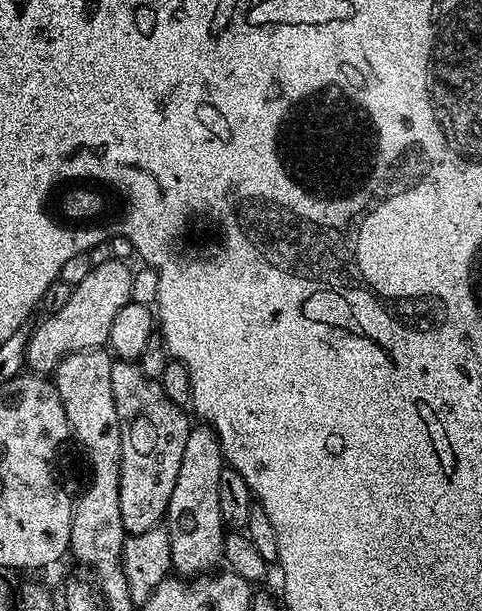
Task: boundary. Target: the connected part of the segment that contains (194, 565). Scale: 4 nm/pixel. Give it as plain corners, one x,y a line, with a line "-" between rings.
207,424
193,425
186,436
182,465
178,467
178,480
174,484
166,515
172,570
177,575
204,576
215,571
216,565
221,565
226,523
218,508
218,476
222,476
225,465
215,430

